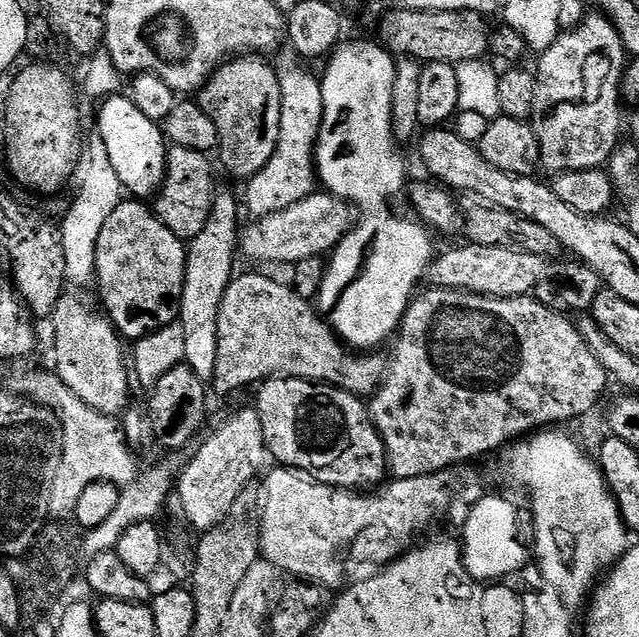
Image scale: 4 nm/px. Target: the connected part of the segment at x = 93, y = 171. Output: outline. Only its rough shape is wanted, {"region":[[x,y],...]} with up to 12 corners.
{"region":[[101,134],[87,138],[60,223],[65,277],[96,275],[99,233],[123,198]]}

